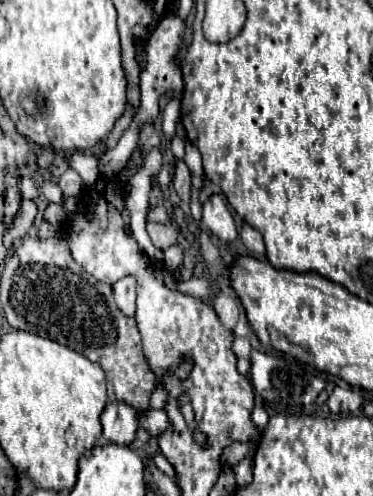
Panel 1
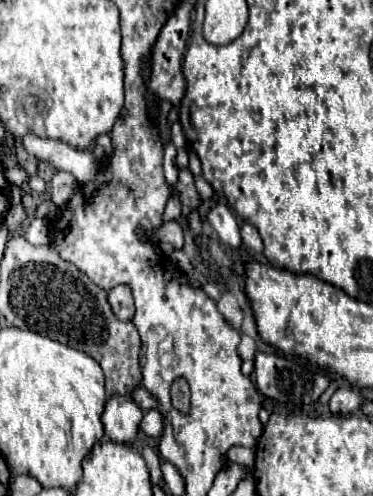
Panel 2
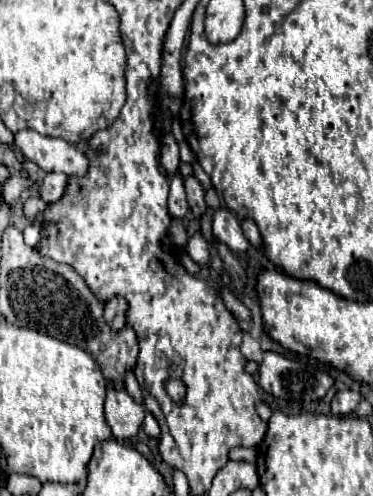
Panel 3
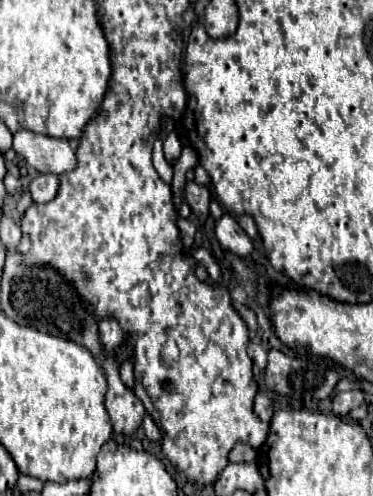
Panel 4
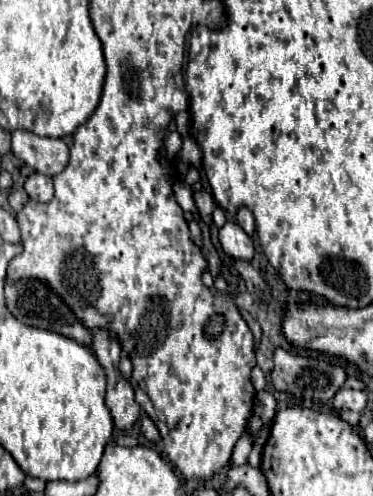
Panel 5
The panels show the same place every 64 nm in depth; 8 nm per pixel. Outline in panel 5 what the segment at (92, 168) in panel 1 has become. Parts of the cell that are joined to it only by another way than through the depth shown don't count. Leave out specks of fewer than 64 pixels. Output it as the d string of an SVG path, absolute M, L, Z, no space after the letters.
M16 130L12 134L12 150L30 168L46 176L60 174L70 160L70 148L64 140L42 138L28 130Z

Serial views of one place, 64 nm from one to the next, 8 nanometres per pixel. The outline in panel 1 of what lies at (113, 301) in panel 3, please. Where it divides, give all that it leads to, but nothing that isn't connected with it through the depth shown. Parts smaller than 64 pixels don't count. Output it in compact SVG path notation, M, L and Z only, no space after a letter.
M132 274L120 278L114 286L114 300L118 304L118 308L126 314L126 316L134 316L136 310L136 278Z

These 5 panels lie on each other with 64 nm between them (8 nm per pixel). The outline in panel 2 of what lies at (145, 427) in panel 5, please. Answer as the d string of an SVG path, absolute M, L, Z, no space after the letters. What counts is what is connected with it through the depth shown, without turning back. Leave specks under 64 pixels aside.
M148 410L148 412L144 414L142 422L140 422L140 428L142 428L148 436L158 438L158 436L162 434L162 430L164 430L164 418L162 418L162 414L160 414L158 410Z

